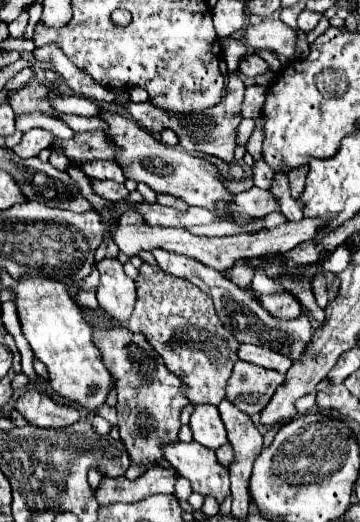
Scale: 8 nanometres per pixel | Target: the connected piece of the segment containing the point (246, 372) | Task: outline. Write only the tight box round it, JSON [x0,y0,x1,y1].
[226,361,286,417]

